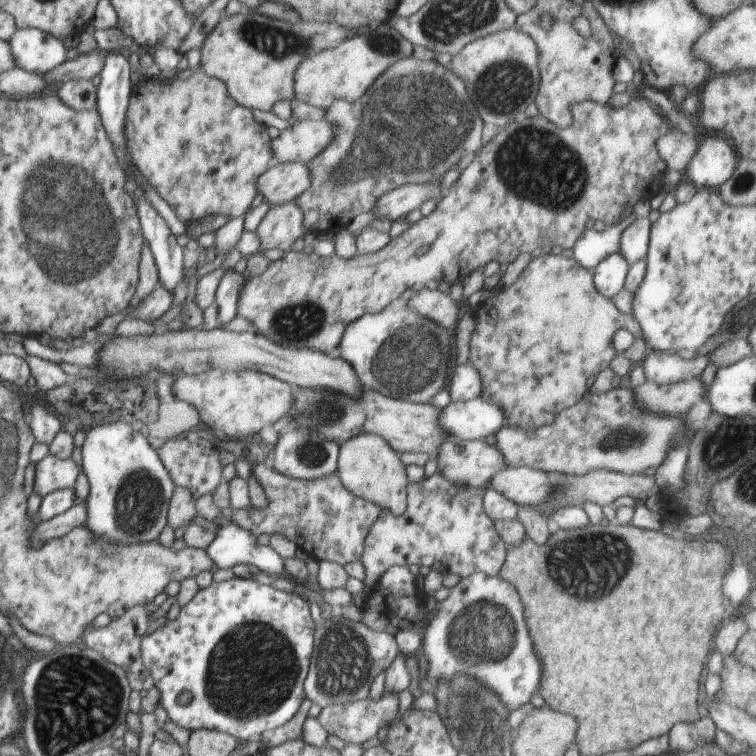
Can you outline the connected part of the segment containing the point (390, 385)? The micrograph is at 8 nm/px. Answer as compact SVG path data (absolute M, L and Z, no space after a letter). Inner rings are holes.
M404 298L393 300L382 312L357 318L343 331L339 357L354 368L365 390L422 404L450 384L454 333L418 312L410 312Z

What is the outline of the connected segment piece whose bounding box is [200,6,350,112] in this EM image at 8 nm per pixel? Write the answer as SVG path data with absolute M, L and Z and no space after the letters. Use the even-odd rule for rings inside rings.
M245 6L238 14L220 20L201 46L200 70L222 80L228 96L248 110L272 110L278 100L293 101L294 72L312 54L336 48L350 36L350 31L336 21L274 19L250 12Z

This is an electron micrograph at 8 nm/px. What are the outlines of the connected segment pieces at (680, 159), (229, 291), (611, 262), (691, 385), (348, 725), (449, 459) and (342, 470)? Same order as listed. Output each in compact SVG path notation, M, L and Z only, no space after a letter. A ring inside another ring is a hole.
M673 125L671 130L656 140L656 150L668 169L682 172L698 150L698 142L694 136L683 133Z
M234 268L224 272L215 292L215 302L218 304L222 324L230 322L237 315L238 294L245 282L242 274L236 272Z
M618 251L606 256L592 269L598 292L606 298L615 297L624 288L628 268L628 262Z
M700 376L686 382L672 382L668 386L658 386L647 380L632 389L636 406L658 416L686 413L698 400L702 400L708 391L709 388L706 388Z
M383 694L380 700L364 698L364 700L356 700L356 702L326 706L321 710L317 719L328 735L335 734L345 743L361 745L363 742L368 742L370 738L374 738L380 728L391 724L398 712L398 694Z
M447 439L435 457L442 480L472 488L488 489L492 476L506 467L501 461L502 452L483 440L456 442Z
M360 434L340 445L337 458L337 473L342 486L354 496L378 504L381 510L390 510L394 516L404 516L407 509L407 488L409 486L406 467L390 444L382 436Z

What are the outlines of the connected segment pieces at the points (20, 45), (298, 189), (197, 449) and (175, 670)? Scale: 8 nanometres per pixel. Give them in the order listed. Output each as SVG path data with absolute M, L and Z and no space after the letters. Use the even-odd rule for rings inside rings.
M35 28L17 29L8 38L8 46L16 67L26 72L47 73L68 58L68 50L58 37Z
M273 162L269 169L258 178L256 192L262 194L264 203L278 206L295 201L306 188L310 188L310 168L308 163Z
M201 434L194 442L186 439L186 436L178 436L165 442L158 450L162 464L168 469L174 484L180 488L190 490L192 496L197 500L204 494L212 495L216 486L222 482L223 467L220 464L220 454L212 443L211 437Z
M233 577L226 581L212 581L206 588L199 589L196 592L196 596L184 608L180 609L180 613L175 620L168 620L164 626L152 632L151 635L145 634L142 636L142 640L140 640L140 656L142 656L143 665L152 675L155 687L160 692L160 704L167 712L168 719L176 726L186 728L186 730L216 729L221 731L222 724L220 724L220 718L226 718L226 716L252 718L261 714L270 714L270 712L274 712L274 710L278 710L280 706L286 706L286 704L292 706L292 716L294 716L302 702L304 702L304 699L306 699L304 682L308 674L308 666L310 666L310 656L312 656L312 650L314 650L314 619L310 616L309 604L302 596L298 596L294 592L289 593L278 590L272 587L272 585L260 584L253 578ZM184 690L192 694L192 702L186 704L186 706L182 706L178 702L178 698L180 698L180 694Z

